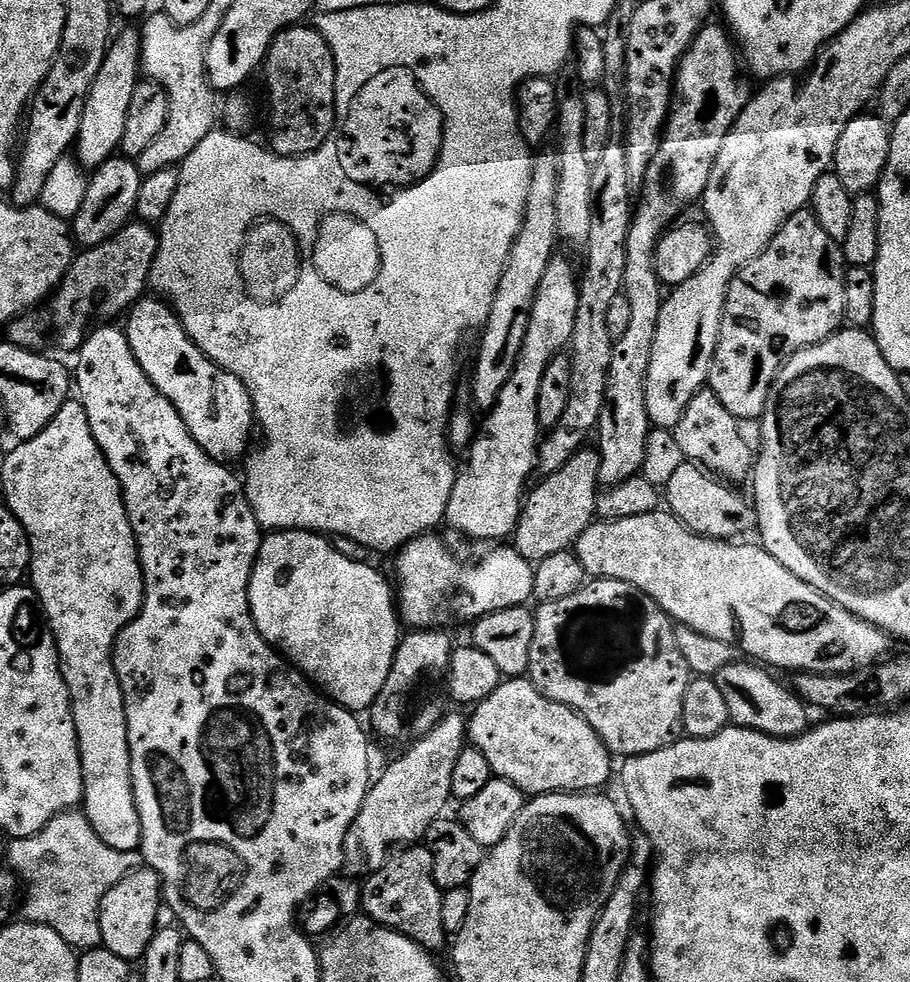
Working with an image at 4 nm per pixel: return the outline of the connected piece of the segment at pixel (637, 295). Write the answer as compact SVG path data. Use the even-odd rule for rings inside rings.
M723 23L705 24L680 59L668 122L646 180L648 190L635 205L630 238L626 242L622 295L626 302L630 302L630 327L622 338L614 342L614 358L610 358L610 378L606 382L606 402L598 425L598 478L605 489L641 475L642 462L646 458L646 438L654 427L646 410L646 378L654 338L658 334L658 318L666 299L665 289L656 273L656 247L661 236L673 227L672 219L691 200L699 201L703 197L714 162L718 154L722 154L722 142L726 142L732 125L754 95L751 83L738 45Z

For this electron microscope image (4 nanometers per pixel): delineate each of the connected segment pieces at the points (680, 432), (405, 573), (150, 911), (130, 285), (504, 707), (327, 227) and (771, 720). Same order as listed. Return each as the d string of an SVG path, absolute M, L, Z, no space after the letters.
M705 386L698 394L694 394L690 406L686 406L686 414L682 414L674 431L678 446L682 446L685 461L707 470L713 477L723 478L728 482L749 479L754 468L754 453L744 445L738 431L738 420L730 414L730 410L726 410L726 406L722 406L718 394L714 394L711 387Z
M425 534L405 544L395 557L401 621L412 630L432 630L444 626L452 615L475 622L498 610L527 605L533 599L536 573L533 561L522 558L512 546L493 548L496 549L486 553L477 564L463 564L436 534Z
M142 867L126 874L102 898L100 907L100 942L109 948L118 958L129 962L139 961L143 957L146 946L150 946L150 938L155 934L162 909L162 889L160 875L150 868Z
M129 222L114 238L98 246L81 251L72 261L72 267L64 275L59 288L47 301L48 320L54 331L60 335L60 344L66 351L75 353L82 345L88 333L97 322L112 322L115 316L123 317L149 291L152 278L152 263L156 260L156 251L160 245L157 229L150 224Z
M508 678L505 679L499 686L498 690L494 690L494 694L490 694L490 698L486 698L482 703L475 705L471 709L472 720L467 721L468 735L471 747L482 750L482 754L490 761L490 770L493 777L505 780L506 782L514 782L514 786L518 786L529 797L545 796L551 792L595 792L603 789L603 784L612 776L612 763L614 757L608 751L608 747L602 742L602 738L598 738L598 734L587 722L582 719L573 708L562 706L558 702L554 702L550 698L546 698L535 686L532 681L527 678Z
M344 210L328 212L320 224L318 238L310 249L316 272L329 284L329 289L349 296L362 294L377 285L387 252L375 236L373 224L363 218L354 218Z
M752 662L740 663L726 665L722 670L718 670L718 674L714 677L718 690L722 690L722 695L726 698L731 723L742 728L752 728L756 732L765 732L767 736L785 738L799 736L800 733L808 731L810 712L795 691L789 685L787 688L786 685L779 684L772 677L775 675L771 671Z

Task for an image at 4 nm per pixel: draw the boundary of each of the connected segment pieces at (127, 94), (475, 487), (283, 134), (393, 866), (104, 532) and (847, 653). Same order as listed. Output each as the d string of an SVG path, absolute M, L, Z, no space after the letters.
M128 26L125 32L117 31L108 46L106 62L102 62L102 70L98 70L94 86L90 86L86 110L82 110L82 126L78 126L78 138L74 145L75 159L85 170L100 168L120 152L122 133L126 131L126 114L130 114L132 95L142 79L140 37L141 33L137 29L135 32L132 26Z
M557 254L552 257L550 266L546 266L546 274L542 277L542 282L538 285L538 294L534 302L534 310L532 311L532 321L528 327L526 334L526 342L522 342L522 354L518 354L518 366L514 366L514 374L510 374L510 382L506 382L506 386L502 386L502 394L498 394L498 402L487 413L488 421L479 425L476 439L473 440L471 448L467 449L466 456L468 461L457 471L456 481L454 482L454 490L450 490L450 502L446 506L446 514L444 519L447 527L452 527L454 531L461 532L464 536L469 536L472 540L496 540L492 542L504 542L504 540L513 535L516 530L516 524L520 520L520 509L524 506L524 497L529 491L530 483L528 479L532 476L532 471L537 471L540 462L540 445L542 443L542 429L538 422L538 390L542 387L542 374L546 374L546 366L550 366L550 362L554 362L554 358L561 355L571 345L572 335L574 334L574 318L578 318L578 298L580 297L580 282L578 272L572 269L572 264L563 254Z
M293 26L277 34L262 65L268 87L268 140L277 156L309 156L336 125L336 63L323 31Z
M404 846L399 850L392 853L389 856L386 863L377 871L372 873L371 876L367 877L363 881L362 891L360 893L360 902L363 908L363 911L366 913L368 919L372 920L376 924L381 924L383 928L389 928L395 932L402 933L406 938L410 938L414 943L417 944L419 948L424 948L430 954L437 954L449 947L450 944L450 934L442 926L442 898L444 897L444 892L436 885L436 880L432 877L432 852L428 849L427 846Z
M70 398L67 400L62 406L62 410L58 410L58 418L54 418L54 422L50 422L50 426L46 426L46 430L42 430L42 434L38 434L38 438L17 443L15 446L17 448L4 460L3 503L12 511L14 518L18 518L18 522L22 522L28 535L28 541L32 547L30 586L38 594L40 605L44 607L44 615L48 617L48 625L52 627L52 633L56 639L56 653L60 656L60 669L68 687L68 695L72 697L72 717L76 723L76 737L80 743L80 761L84 775L82 811L94 826L98 838L102 838L102 842L106 842L106 846L114 846L114 850L122 850L123 852L135 852L140 847L140 815L132 785L132 759L128 745L124 695L122 694L122 686L118 682L116 667L112 664L112 649L116 647L116 640L120 637L120 631L140 612L140 607L144 604L144 575L142 574L134 530L130 526L130 518L126 514L124 495L114 470L110 470L98 442L94 442L94 434L90 430L86 410L80 405L79 399Z
M657 510L638 518L594 522L580 535L574 551L582 566L586 566L589 577L630 582L654 598L677 625L718 638L718 642L732 645L743 655L745 652L748 655L745 657L772 670L785 668L791 674L859 672L861 668L879 665L893 651L894 644L887 632L838 607L833 600L814 590L814 586L786 570L786 566L762 546L740 543L744 542L697 536L671 511Z

